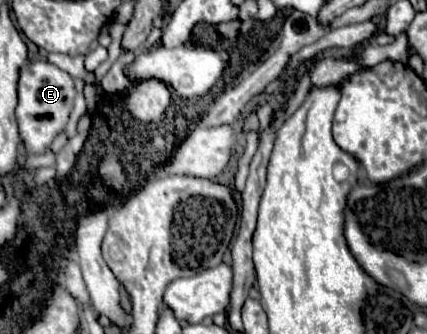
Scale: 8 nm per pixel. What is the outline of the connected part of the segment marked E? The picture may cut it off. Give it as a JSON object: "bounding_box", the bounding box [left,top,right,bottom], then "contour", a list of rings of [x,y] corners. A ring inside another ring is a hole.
{"bounding_box":[17,61,75,155],"contour":[[[31,61],[21,69],[19,77],[19,105],[17,105],[17,121],[19,121],[19,133],[25,141],[27,153],[41,155],[51,145],[53,137],[65,129],[69,121],[69,113],[73,109],[75,99],[75,85],[73,77],[59,67],[51,65],[49,61]]]}

